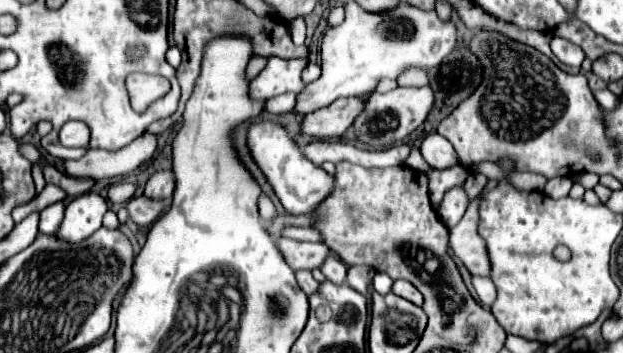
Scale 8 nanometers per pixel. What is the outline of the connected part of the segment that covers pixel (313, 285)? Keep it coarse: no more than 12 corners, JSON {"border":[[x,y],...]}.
{"border":[[297,271],[297,283],[307,295],[319,289],[311,271]]}

